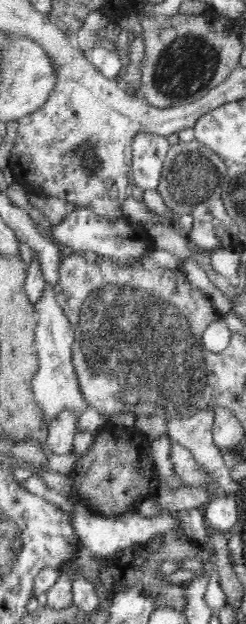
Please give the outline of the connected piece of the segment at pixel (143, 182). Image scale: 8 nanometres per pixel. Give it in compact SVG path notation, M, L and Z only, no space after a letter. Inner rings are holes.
M139 133L131 143L131 174L135 185L144 191L158 191L161 170L170 148L166 137Z

